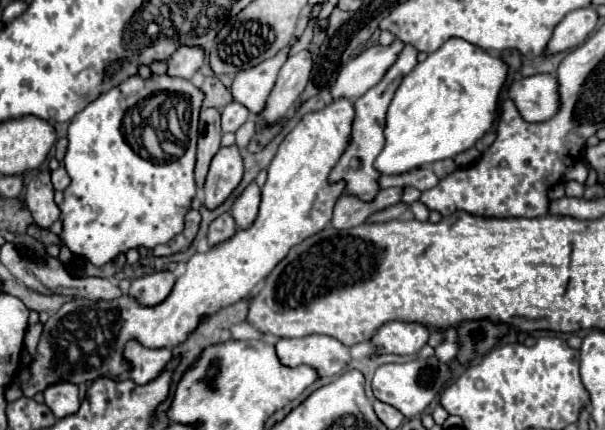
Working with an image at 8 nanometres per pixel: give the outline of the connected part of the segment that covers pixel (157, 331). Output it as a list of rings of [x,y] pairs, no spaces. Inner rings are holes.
[[[337,99],[337,101],[329,103],[323,111],[307,113],[299,121],[299,125],[283,139],[277,155],[273,157],[273,161],[267,169],[269,177],[267,177],[265,187],[261,189],[261,207],[259,207],[259,215],[257,215],[255,223],[245,231],[237,231],[225,243],[211,247],[207,253],[195,253],[187,261],[187,271],[177,279],[171,295],[161,305],[141,307],[135,299],[131,299],[127,295],[113,299],[113,301],[73,299],[73,301],[65,303],[43,325],[41,341],[39,341],[37,353],[31,363],[31,379],[23,387],[23,395],[33,397],[35,393],[43,391],[47,385],[53,385],[57,381],[69,381],[69,383],[79,385],[79,383],[95,381],[99,375],[109,375],[109,373],[113,377],[123,375],[125,371],[129,371],[129,365],[123,359],[121,351],[129,339],[137,339],[141,345],[149,347],[149,349],[157,349],[157,347],[173,349],[175,345],[181,345],[187,339],[187,335],[197,327],[197,323],[203,315],[215,313],[221,307],[233,305],[239,299],[243,299],[245,295],[249,295],[257,287],[257,283],[263,281],[273,271],[273,267],[289,253],[289,249],[293,245],[299,245],[313,233],[319,233],[329,223],[333,205],[343,193],[343,183],[331,185],[327,181],[327,177],[347,147],[353,115],[355,115],[355,111],[353,111],[353,105],[349,99]]]

